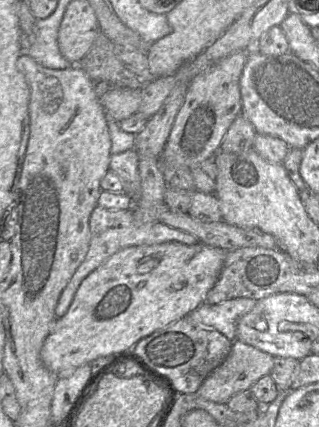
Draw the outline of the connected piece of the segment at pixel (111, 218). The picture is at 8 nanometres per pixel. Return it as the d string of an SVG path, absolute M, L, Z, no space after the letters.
M97 205L90 216L89 227L91 233L89 250L59 298L55 309L56 318L61 318L67 313L82 281L119 250L129 246L149 246L173 241L186 245L199 242L192 234L159 221L136 220L132 209L107 209Z

